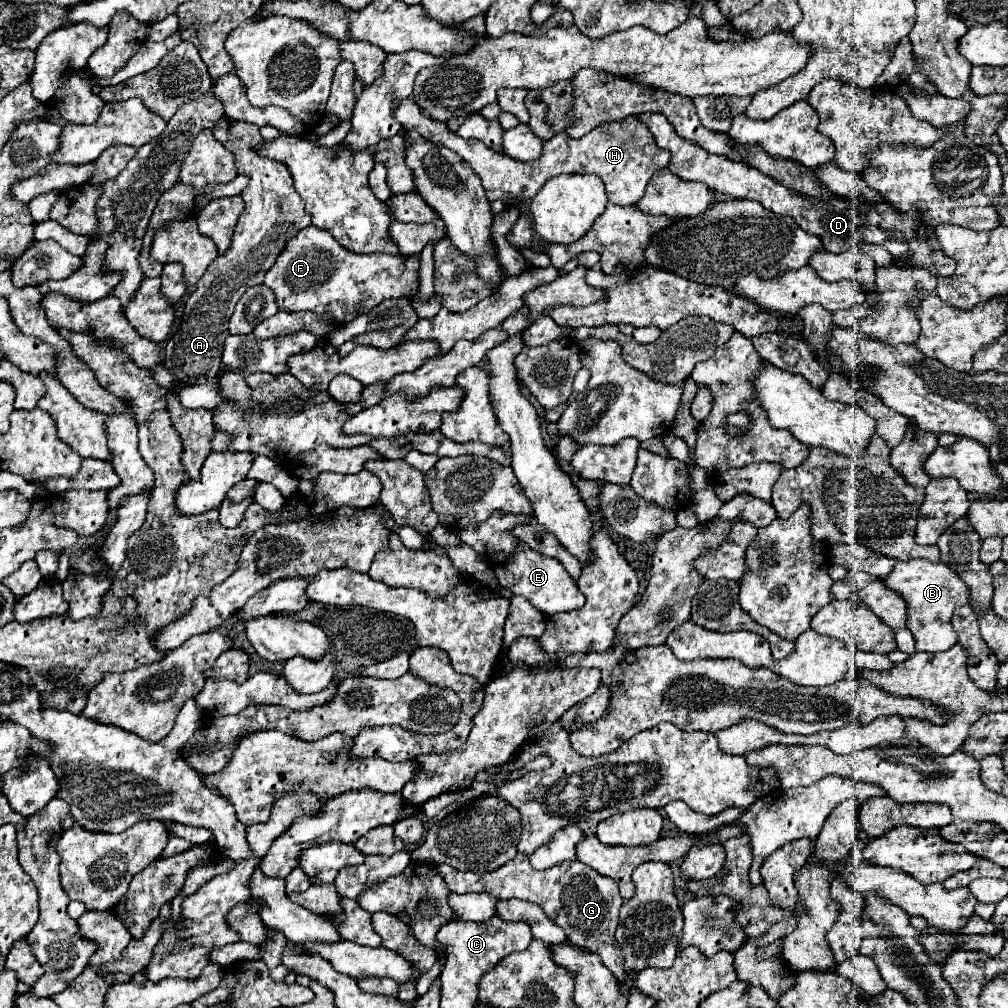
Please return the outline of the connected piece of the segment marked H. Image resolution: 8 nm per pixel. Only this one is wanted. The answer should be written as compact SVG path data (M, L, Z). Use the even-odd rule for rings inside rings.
M403 100L399 108L395 110L395 118L401 122L403 130L417 130L429 142L445 144L447 148L457 152L481 178L487 200L501 200L507 204L511 204L515 198L531 200L531 196L535 196L535 192L543 188L545 180L559 174L595 174L605 182L609 202L621 204L621 206L635 204L643 196L643 188L647 186L653 172L657 172L659 168L665 168L671 160L669 152L655 144L655 138L637 116L627 116L627 118L621 118L619 122L615 120L615 122L599 124L599 128L593 128L587 136L581 136L577 140L563 136L561 132L555 138L545 142L541 158L533 162L513 160L507 154L487 148L479 140L471 140L469 144L469 140L449 132L445 122L431 120L429 116L425 116L413 100Z

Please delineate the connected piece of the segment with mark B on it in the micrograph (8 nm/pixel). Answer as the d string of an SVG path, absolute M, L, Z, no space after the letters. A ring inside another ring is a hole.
M909 560L897 562L883 578L885 586L897 592L907 604L907 628L915 638L917 652L943 652L957 644L957 634L951 626L951 616L957 606L969 604L969 592L963 580L955 576L947 564L929 560Z

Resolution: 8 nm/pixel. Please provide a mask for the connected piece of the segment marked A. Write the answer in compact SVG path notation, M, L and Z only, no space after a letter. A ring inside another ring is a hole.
M219 120L213 130L213 136L235 154L235 164L239 174L247 174L251 178L249 186L243 190L245 210L235 228L233 244L227 254L217 256L215 262L207 268L203 278L197 282L197 288L189 296L183 312L183 320L179 330L165 346L165 366L179 382L185 384L205 384L211 382L221 368L221 352L225 338L229 336L227 322L233 314L235 304L245 294L247 288L255 284L263 284L263 276L275 264L275 258L287 242L303 228L311 224L311 216L305 212L303 198L293 188L291 174L287 166L281 162L263 158L255 154L251 148L259 144L263 138L255 124L237 122L237 120Z

